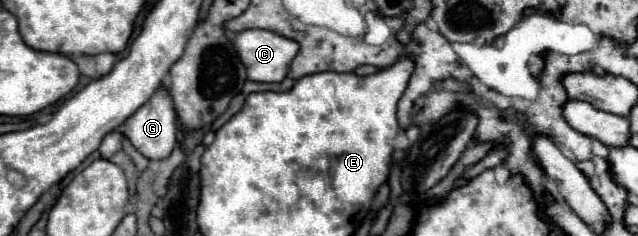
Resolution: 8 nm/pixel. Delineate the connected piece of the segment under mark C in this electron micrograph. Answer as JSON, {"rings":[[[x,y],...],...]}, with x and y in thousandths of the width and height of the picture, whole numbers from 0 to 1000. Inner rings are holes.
{"rings":[[[415,123],[378,131],[365,191],[387,284],[387,326],[409,352],[440,352],[469,216],[459,165],[447,165],[444,148]]]}

